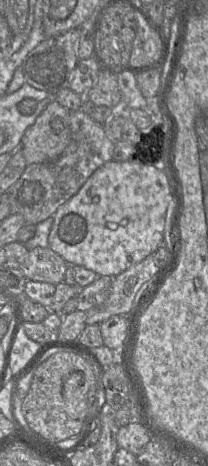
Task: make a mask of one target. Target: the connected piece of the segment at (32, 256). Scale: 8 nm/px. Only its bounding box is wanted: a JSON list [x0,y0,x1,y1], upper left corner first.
[19,247,68,285]

